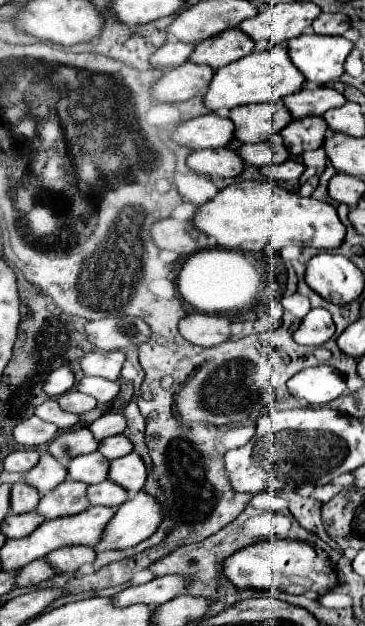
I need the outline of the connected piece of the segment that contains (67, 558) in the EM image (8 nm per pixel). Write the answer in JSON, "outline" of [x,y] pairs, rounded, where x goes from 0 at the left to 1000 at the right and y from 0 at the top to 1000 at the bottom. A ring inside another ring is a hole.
{"outline":[[[189,871],[189,877],[151,877],[145,883],[134,883],[129,896],[145,903],[151,912],[211,912],[222,903],[255,899],[260,896],[260,877],[244,874],[233,877],[233,871]]]}

